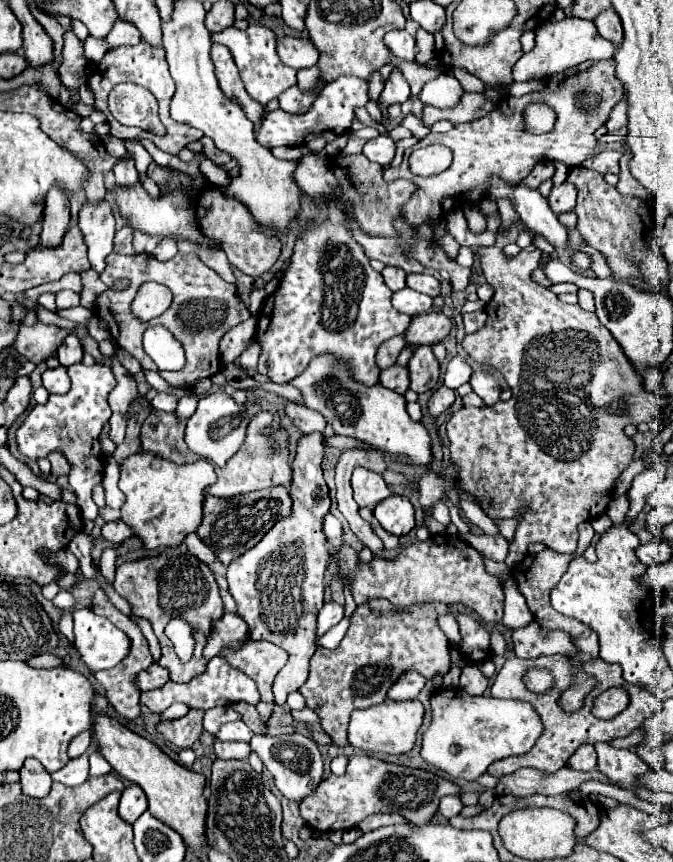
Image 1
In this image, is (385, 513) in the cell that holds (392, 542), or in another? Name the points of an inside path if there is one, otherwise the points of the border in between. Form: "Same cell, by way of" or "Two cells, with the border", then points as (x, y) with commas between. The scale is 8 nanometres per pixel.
Two cells, with the border (376, 520), (385, 530), (387, 530), (387, 532), (395, 534), (395, 536), (399, 537)

